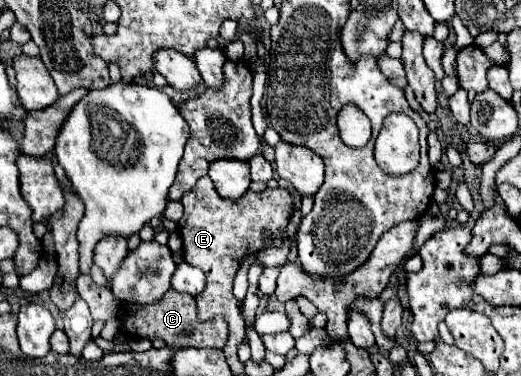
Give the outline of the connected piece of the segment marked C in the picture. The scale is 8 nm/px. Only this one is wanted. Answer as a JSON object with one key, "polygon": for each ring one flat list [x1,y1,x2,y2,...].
{"polygon":[[173,288,153,304,127,304,125,316,121,320,121,328,127,334,135,334,139,338,161,338,171,348,223,348,228,338,228,324,223,316,212,318,206,322,197,320,197,306,191,294,175,292]]}

